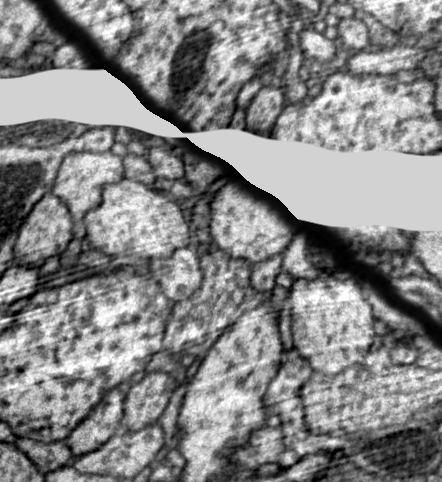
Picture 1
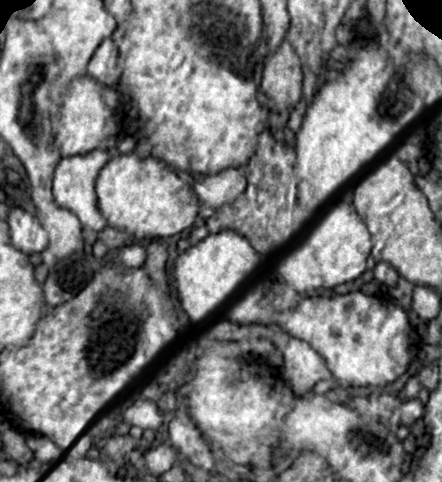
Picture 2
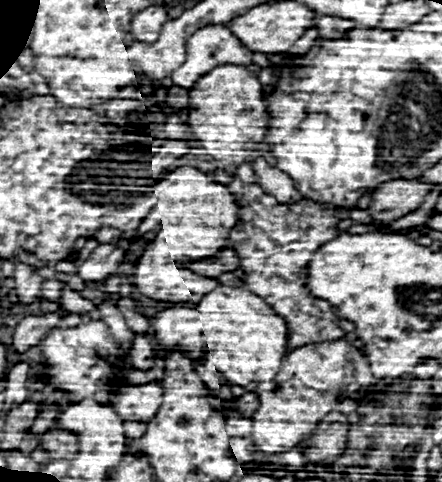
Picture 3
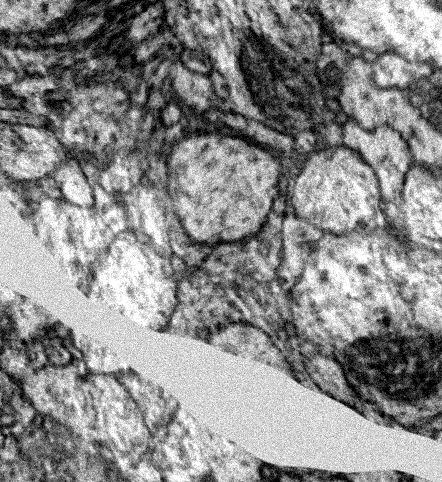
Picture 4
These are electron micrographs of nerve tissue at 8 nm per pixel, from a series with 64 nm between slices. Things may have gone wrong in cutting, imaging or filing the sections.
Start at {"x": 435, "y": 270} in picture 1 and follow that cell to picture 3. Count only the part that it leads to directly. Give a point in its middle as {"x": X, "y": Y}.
{"x": 103, "y": 444}

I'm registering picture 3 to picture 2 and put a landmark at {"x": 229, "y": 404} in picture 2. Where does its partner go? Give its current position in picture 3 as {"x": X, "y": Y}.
{"x": 74, "y": 356}

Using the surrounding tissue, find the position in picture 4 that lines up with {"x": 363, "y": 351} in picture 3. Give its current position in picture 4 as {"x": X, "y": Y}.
{"x": 144, "y": 457}

